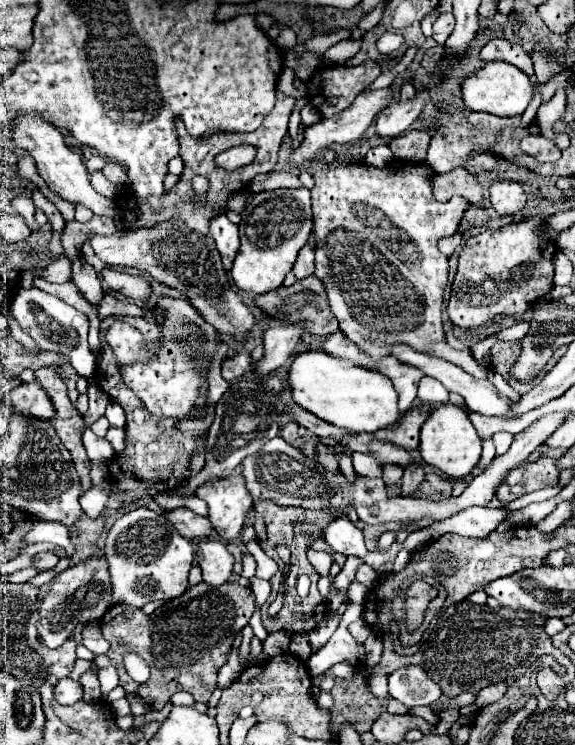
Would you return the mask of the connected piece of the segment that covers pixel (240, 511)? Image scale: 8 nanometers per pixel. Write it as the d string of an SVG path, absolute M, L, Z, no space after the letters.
M243 476L211 480L199 488L197 496L209 504L209 520L221 538L235 540L241 536L245 516L251 510L251 496Z

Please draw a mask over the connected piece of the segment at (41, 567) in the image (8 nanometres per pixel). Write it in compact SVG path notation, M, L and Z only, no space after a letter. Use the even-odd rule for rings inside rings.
M39 552L33 556L33 568L37 572L47 572L53 570L59 561L59 557L55 556L53 552Z

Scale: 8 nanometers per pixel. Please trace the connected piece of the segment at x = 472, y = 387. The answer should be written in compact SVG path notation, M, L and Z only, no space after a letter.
M399 344L399 346L393 346L391 350L393 356L397 356L399 360L407 362L407 364L413 364L415 368L423 370L427 376L433 376L437 378L449 392L457 392L463 396L467 408L471 412L479 412L479 414L485 414L485 416L511 416L511 400L507 396L503 396L501 392L497 392L497 388L485 378L485 380L477 380L473 378L471 374L467 374L465 370L461 370L459 366L447 362L447 360L441 360L441 358L435 358L435 356L429 356L429 354L421 354L421 352L415 352L413 348L405 346L405 344Z

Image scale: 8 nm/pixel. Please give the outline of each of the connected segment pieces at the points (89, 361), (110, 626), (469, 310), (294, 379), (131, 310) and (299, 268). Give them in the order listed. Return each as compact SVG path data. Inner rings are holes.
M19 288L11 302L11 313L19 322L19 326L37 342L37 346L41 350L61 352L69 358L71 366L75 368L75 372L79 376L83 376L83 378L93 376L93 372L97 368L97 356L91 354L91 350L89 350L89 342L87 342L89 322L87 322L85 314L81 314L79 310L65 304L57 296L51 296L39 288L29 288L29 290Z
M201 582L149 616L141 608L115 604L105 612L101 630L105 640L111 644L107 656L111 664L119 668L119 684L127 692L139 694L153 710L161 710L177 690L191 692L197 702L207 702L211 698L217 688L217 672L229 660L233 638L249 624L253 612L251 588L243 588L237 582L225 582L219 588L213 588ZM123 646L137 648L149 664L149 682L135 684L129 678L123 666Z
M535 216L497 230L489 228L471 238L471 260L459 258L459 270L447 304L449 318L455 326L479 328L499 314L521 318L535 300L553 288L555 244L539 234L543 222L545 216Z
M321 350L299 352L289 366L287 382L293 392L293 400L307 412L321 420L355 432L377 432L399 420L397 392L391 380L379 372L353 366L349 360L329 356Z
M105 294L103 300L101 300L101 320L107 318L107 316L143 316L143 308L131 304L131 302L123 302L123 300L117 300L115 296L111 294Z
M307 242L307 244L301 248L299 256L297 256L297 262L295 262L295 266L293 266L293 272L295 272L295 276L301 280L301 278L313 274L313 270L315 270L315 252L313 252L313 246Z

